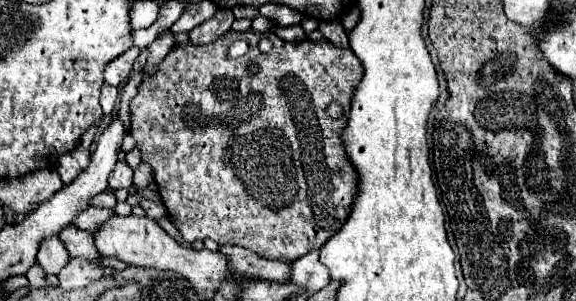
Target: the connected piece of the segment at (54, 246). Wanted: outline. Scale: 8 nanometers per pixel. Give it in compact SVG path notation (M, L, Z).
M58 236L54 238L46 238L42 242L42 246L38 248L38 256L36 256L36 262L38 266L42 266L42 270L46 274L58 274L66 262L70 260L68 256L68 250L64 248L64 244L58 240Z

